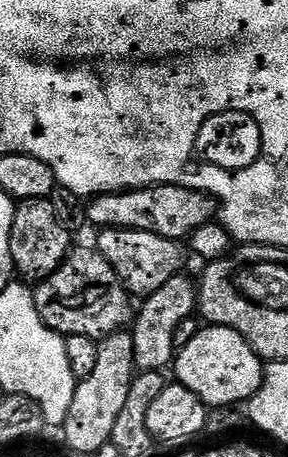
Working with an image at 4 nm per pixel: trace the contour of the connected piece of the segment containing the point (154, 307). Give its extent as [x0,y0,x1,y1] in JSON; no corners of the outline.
[130,275,197,373]

